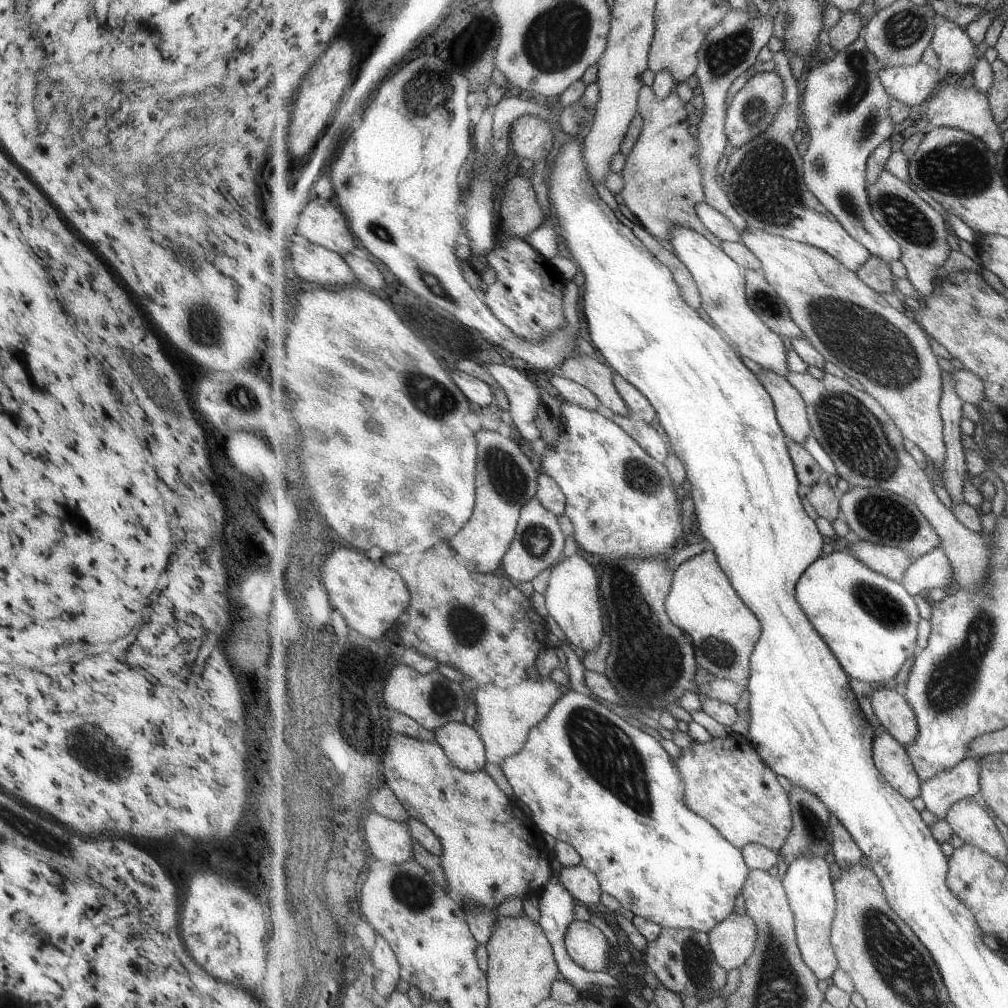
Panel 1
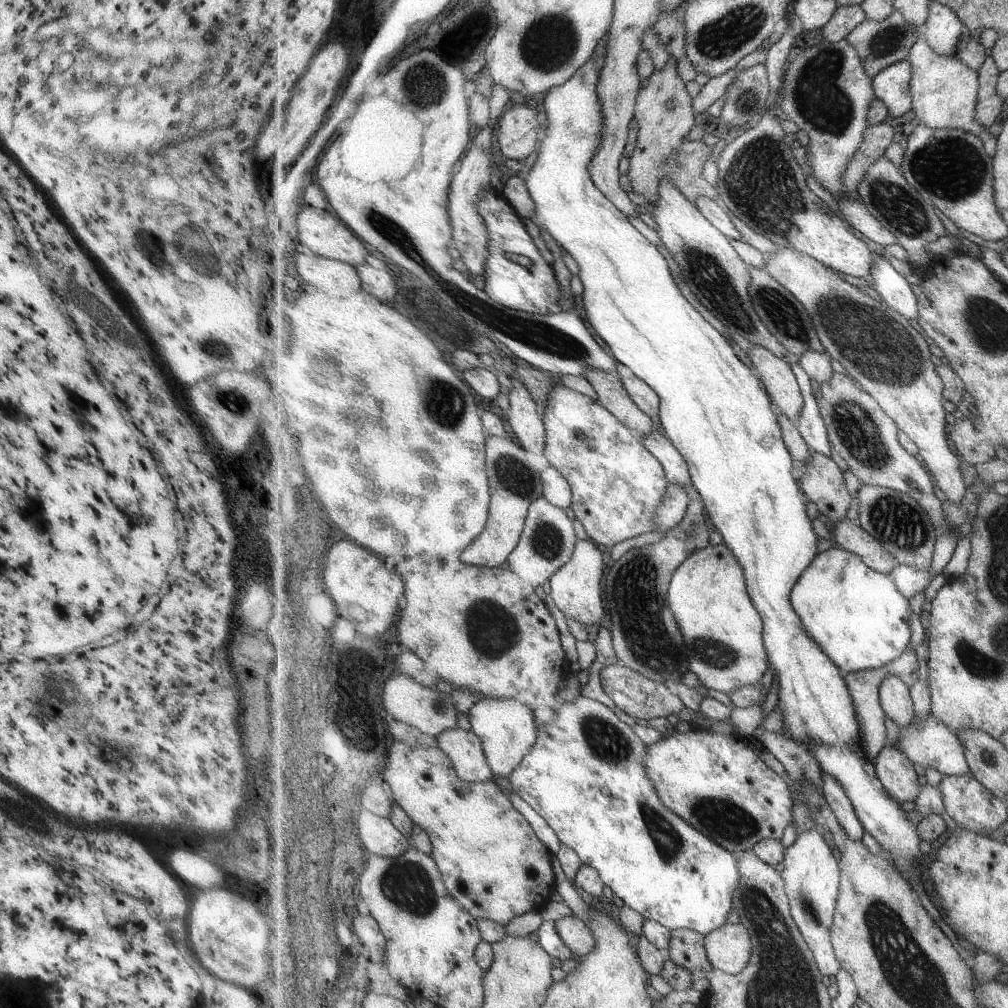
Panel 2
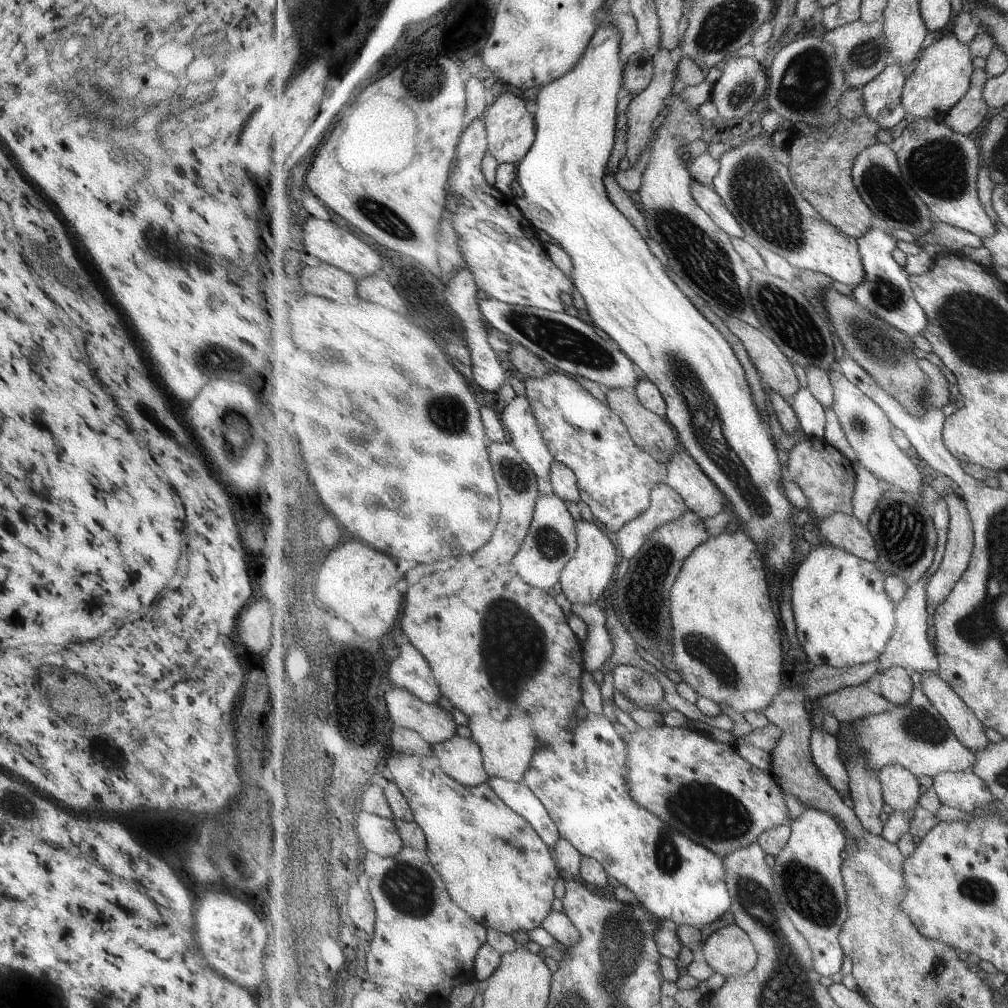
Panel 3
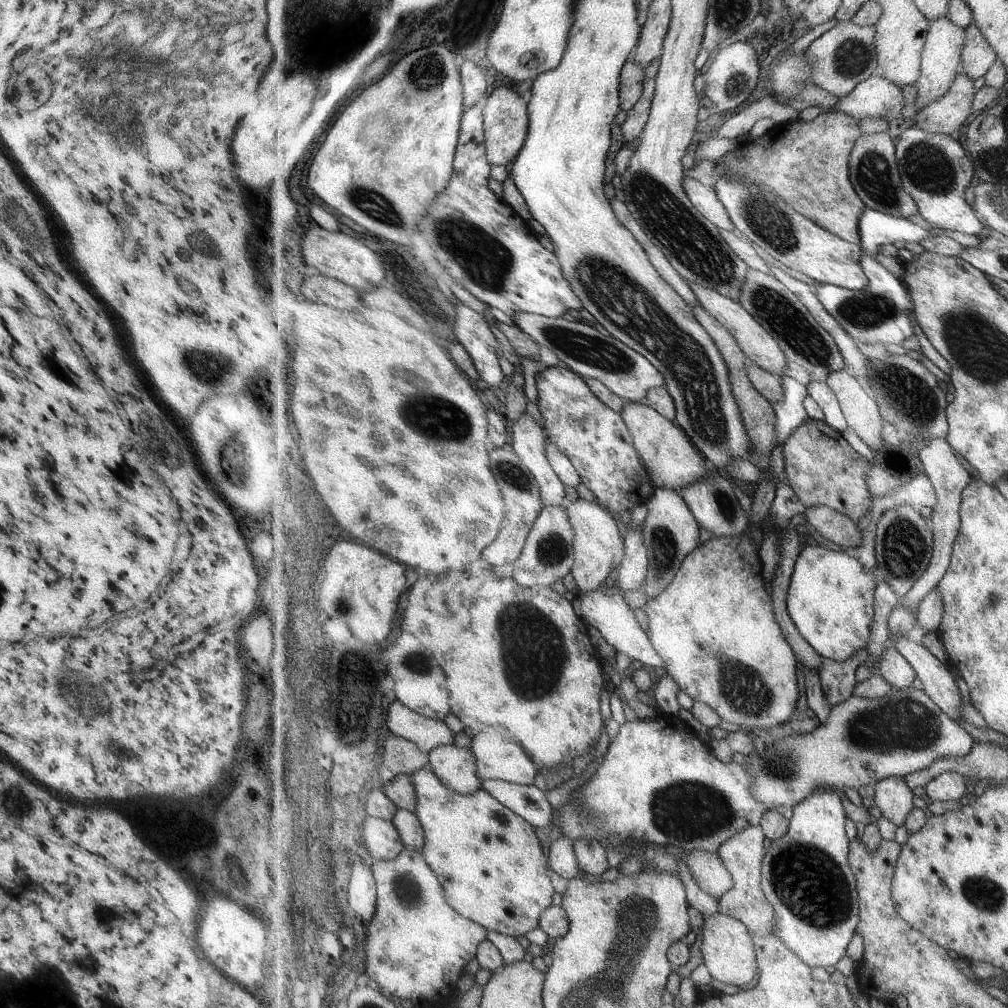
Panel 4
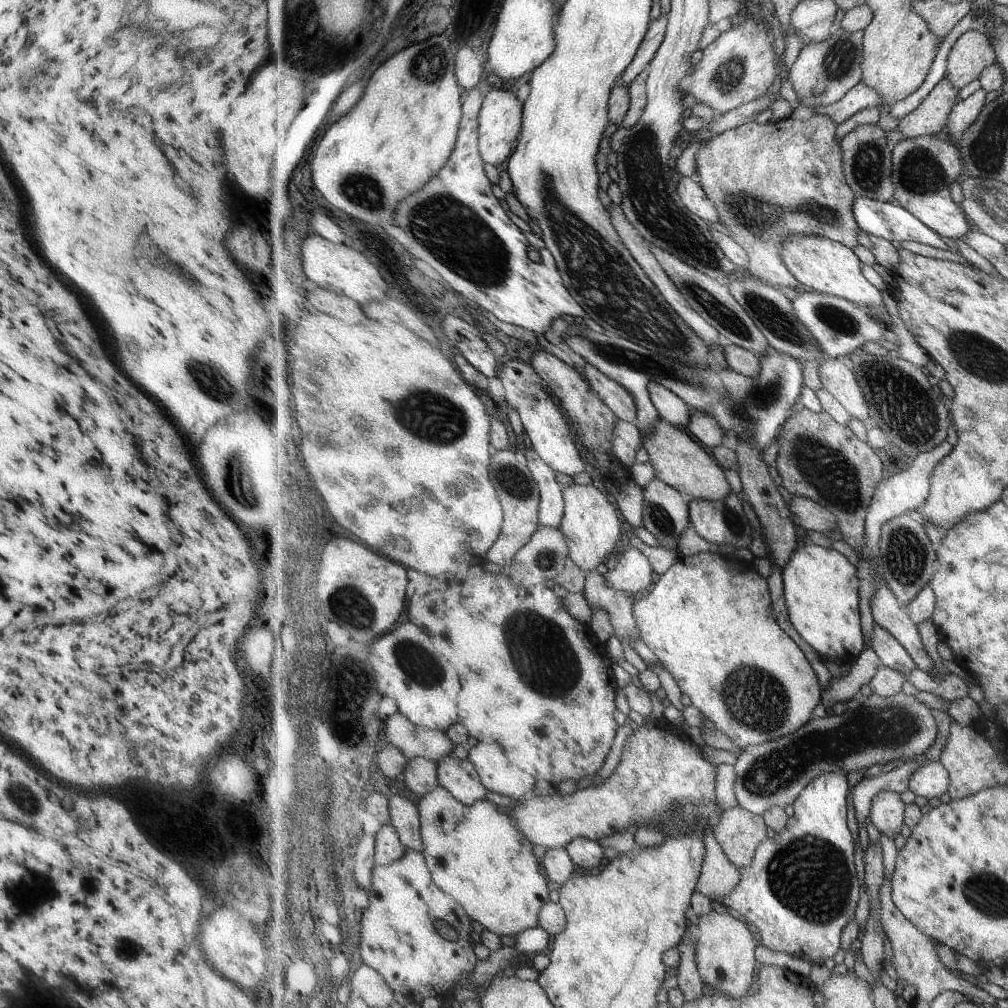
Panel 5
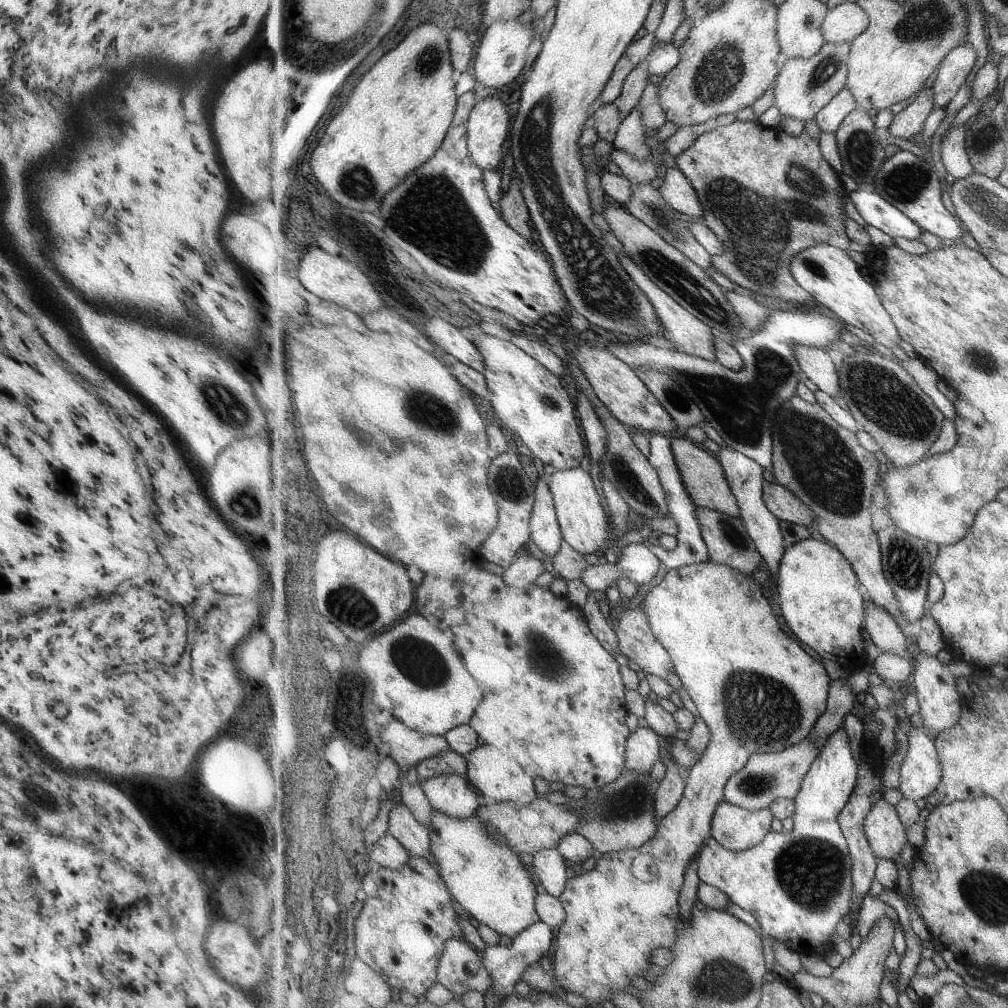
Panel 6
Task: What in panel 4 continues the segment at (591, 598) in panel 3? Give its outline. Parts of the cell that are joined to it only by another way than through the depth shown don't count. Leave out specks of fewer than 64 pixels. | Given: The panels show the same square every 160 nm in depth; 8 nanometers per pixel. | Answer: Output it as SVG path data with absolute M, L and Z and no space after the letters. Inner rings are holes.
M580 498L567 505L570 520L574 528L574 548L576 549L576 563L572 573L577 579L579 592L593 592L604 586L605 580L613 572L613 568L620 568L625 558L625 537L621 536L621 528L613 514L596 500L585 502Z

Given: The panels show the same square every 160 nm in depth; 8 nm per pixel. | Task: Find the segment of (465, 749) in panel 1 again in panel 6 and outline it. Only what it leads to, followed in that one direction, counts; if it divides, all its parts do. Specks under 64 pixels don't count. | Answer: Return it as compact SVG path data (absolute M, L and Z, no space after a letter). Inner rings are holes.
M436 776L423 779L421 786L433 807L447 816L467 820L480 808L477 790L465 776Z

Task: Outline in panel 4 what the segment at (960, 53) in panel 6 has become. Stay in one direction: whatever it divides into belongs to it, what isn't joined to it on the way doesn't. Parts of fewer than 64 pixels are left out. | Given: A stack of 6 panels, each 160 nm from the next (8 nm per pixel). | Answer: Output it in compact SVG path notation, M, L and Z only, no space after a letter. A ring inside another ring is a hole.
M973 22L966 29L966 41L962 52L961 72L967 73L971 78L985 76L986 72L996 63L998 54L996 49L987 40L984 32Z

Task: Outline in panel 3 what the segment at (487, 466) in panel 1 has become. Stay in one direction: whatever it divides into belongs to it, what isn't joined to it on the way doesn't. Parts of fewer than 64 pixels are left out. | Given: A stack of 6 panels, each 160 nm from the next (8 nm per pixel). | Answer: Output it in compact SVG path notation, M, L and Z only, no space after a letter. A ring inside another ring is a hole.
M510 439L496 443L491 442L489 454L493 460L493 468L497 472L499 488L501 488L502 511L500 523L492 538L485 544L485 548L475 552L473 556L477 562L481 560L483 564L508 564L511 566L513 557L521 550L525 537L529 534L529 529L532 526L536 504L541 495L538 476Z

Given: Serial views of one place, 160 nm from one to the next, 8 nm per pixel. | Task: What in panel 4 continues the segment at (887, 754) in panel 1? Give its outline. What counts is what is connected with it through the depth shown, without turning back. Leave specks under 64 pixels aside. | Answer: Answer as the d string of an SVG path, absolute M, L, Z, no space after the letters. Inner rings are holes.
M893 775L878 782L874 798L882 816L892 820L897 826L905 826L909 813L915 808L915 794L904 777Z

